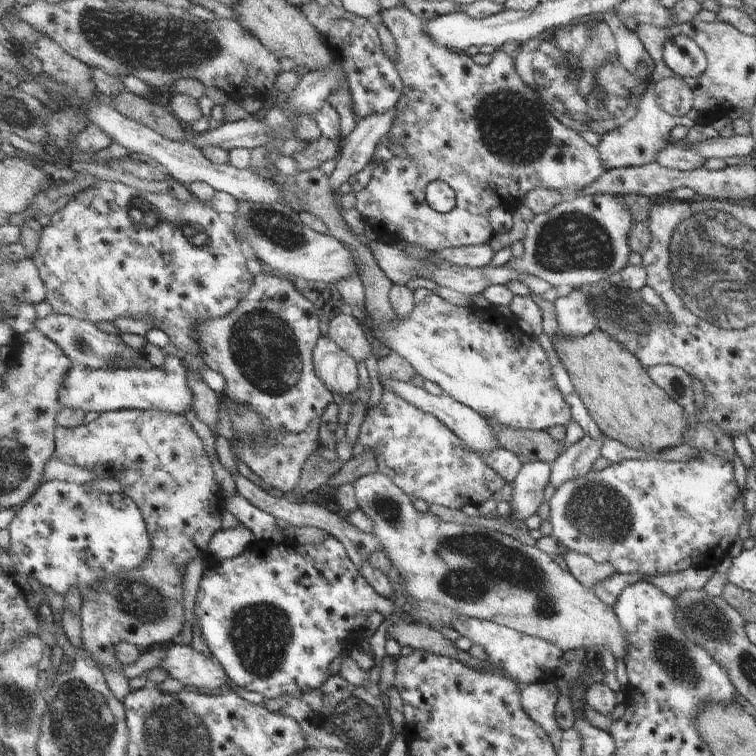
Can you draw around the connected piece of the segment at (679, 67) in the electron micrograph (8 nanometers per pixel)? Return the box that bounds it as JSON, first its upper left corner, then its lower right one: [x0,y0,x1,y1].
[662,35,707,78]

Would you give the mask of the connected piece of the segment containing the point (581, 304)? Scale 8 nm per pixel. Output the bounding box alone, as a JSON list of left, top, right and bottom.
[553,288,595,338]

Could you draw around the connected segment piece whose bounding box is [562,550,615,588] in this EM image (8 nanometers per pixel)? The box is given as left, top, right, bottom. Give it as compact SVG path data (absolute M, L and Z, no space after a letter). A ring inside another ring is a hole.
M567 550L562 556L566 570L585 588L592 588L595 584L599 584L615 574L615 570L609 564L594 563L591 558L587 558L585 555Z

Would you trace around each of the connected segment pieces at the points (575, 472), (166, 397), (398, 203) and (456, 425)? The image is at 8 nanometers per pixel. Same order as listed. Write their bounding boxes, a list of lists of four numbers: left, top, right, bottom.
[[549,434,602,488],[59,355,195,414],[355,6,607,252],[378,376,497,454]]

